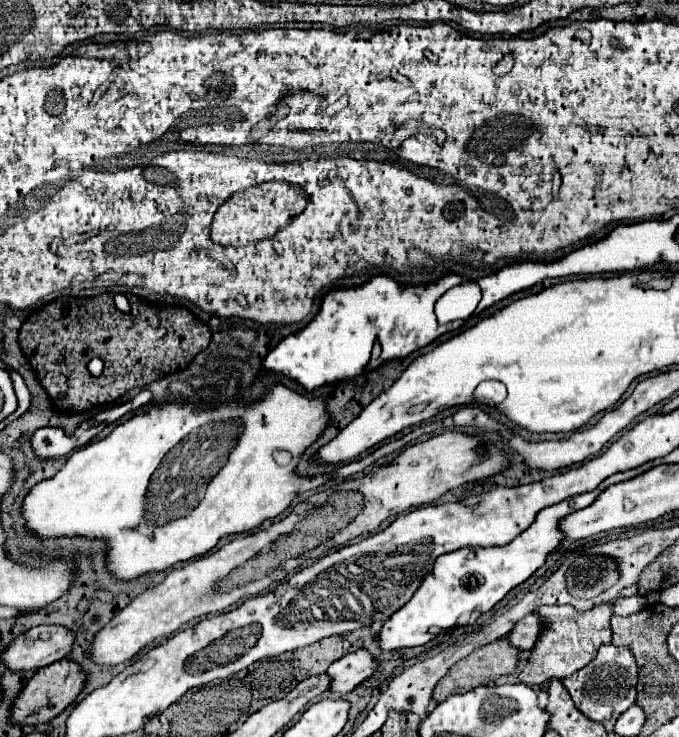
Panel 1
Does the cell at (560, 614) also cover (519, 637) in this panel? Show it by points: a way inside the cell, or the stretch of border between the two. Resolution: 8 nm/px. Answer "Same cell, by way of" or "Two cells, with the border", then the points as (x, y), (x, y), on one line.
Two cells, with the border (531, 651), (535, 648), (541, 633), (546, 627), (546, 621), (536, 612)

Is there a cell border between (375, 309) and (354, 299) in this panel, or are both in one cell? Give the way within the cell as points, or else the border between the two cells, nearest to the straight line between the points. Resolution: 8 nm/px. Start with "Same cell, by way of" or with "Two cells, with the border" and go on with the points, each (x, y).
Same cell, by way of (365, 308)

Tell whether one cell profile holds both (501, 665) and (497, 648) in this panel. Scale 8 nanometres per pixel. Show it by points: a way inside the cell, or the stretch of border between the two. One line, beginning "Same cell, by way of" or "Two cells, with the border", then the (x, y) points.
Same cell, by way of (506, 657)

